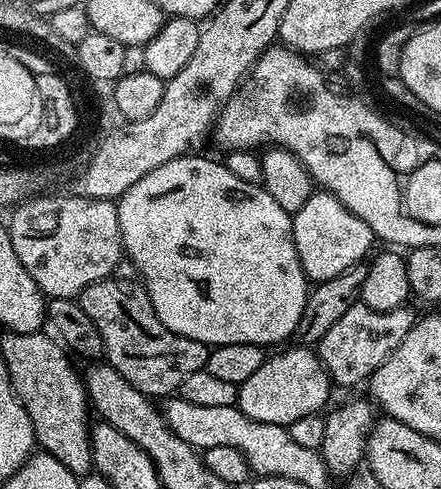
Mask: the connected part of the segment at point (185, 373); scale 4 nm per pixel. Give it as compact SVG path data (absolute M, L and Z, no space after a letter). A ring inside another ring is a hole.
M140 279L100 280L87 286L80 294L79 303L87 310L87 318L95 322L95 330L103 338L103 356L112 368L119 370L131 386L150 398L168 397L176 393L191 374L205 371L211 351L210 345L191 338L176 336L155 314L151 298Z

